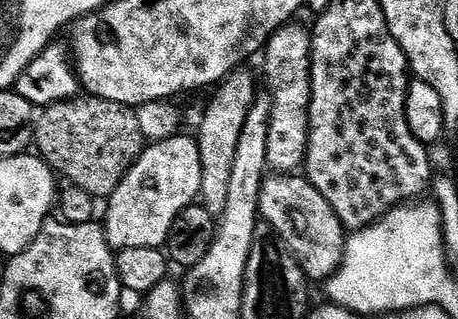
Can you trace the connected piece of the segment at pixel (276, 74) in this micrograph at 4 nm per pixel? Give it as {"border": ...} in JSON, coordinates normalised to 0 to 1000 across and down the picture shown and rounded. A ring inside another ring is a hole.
{"border":[[[627,72],[609,85],[581,132],[581,229],[590,238],[587,288],[598,310],[594,398],[585,417],[587,539],[633,549],[662,527],[677,433],[677,122],[679,94],[659,78]]]}

